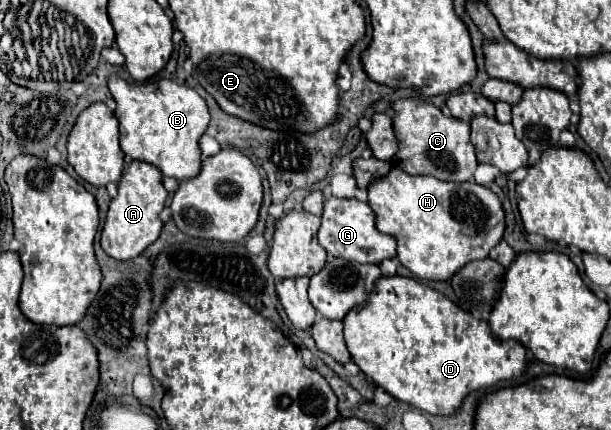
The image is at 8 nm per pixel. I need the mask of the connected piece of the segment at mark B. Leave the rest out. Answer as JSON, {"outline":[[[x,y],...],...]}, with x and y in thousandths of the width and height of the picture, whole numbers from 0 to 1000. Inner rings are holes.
{"outline":[[[190,174],[177,184],[177,202],[190,235],[196,342],[209,365],[249,379],[272,412],[285,412],[291,421],[314,416],[327,402],[327,319],[340,300],[344,258],[337,235],[318,207],[291,198],[282,184],[252,184],[236,198],[213,198]]]}

